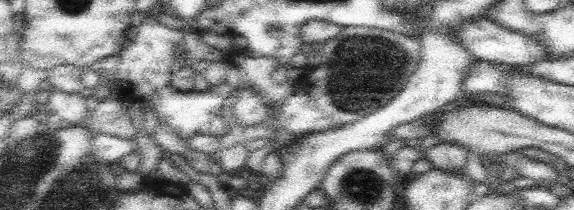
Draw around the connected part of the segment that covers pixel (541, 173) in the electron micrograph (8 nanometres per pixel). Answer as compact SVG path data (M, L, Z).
M518 151L506 153L506 155L502 156L502 159L504 159L504 163L515 167L516 171L521 175L520 177L534 179L546 185L558 182L558 172L552 163L528 159Z

